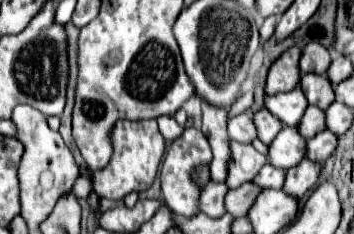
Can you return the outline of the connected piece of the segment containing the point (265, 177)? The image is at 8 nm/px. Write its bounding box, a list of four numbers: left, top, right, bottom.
[253,166,285,188]

